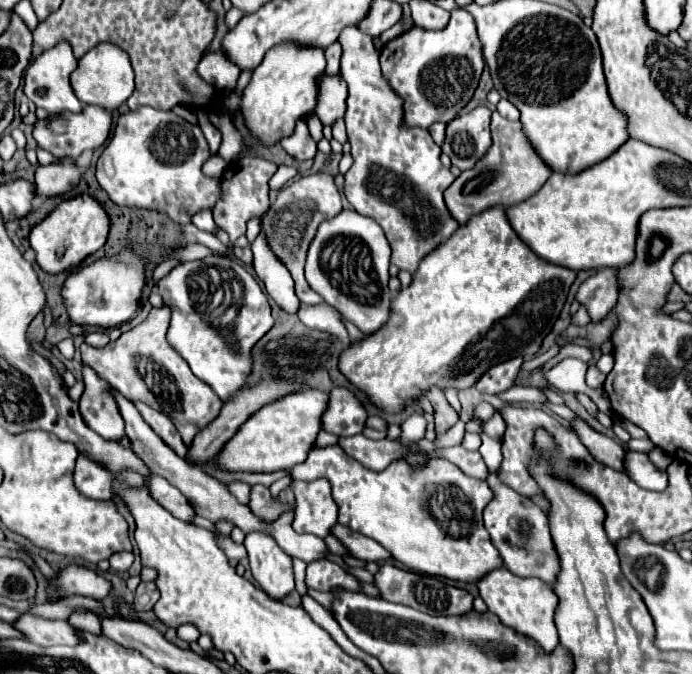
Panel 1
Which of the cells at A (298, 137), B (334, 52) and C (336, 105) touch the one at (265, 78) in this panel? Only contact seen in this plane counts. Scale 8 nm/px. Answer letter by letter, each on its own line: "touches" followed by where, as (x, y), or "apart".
A: touches (293, 129)
B: touches (325, 60)
C: touches (317, 91)

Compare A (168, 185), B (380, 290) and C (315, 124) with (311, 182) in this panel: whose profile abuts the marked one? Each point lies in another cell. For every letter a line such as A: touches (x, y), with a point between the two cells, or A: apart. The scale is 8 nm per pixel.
A: apart
B: touches (306, 254)
C: apart

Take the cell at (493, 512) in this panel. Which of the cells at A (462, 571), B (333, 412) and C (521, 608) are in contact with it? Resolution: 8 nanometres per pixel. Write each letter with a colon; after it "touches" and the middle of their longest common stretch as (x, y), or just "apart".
A: touches (486, 528)
B: apart
C: touches (527, 577)

